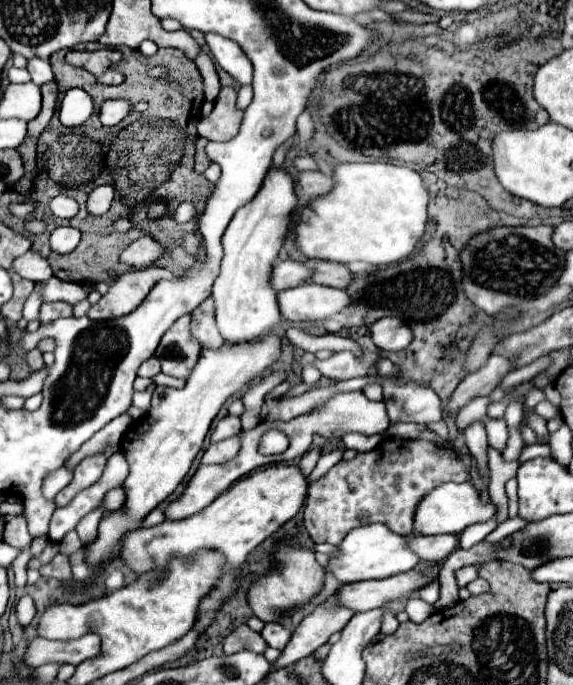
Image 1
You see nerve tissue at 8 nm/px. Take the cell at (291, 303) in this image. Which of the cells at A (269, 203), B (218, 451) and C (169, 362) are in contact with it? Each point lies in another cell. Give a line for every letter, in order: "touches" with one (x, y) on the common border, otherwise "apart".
A: touches (278, 307)
B: apart
C: apart

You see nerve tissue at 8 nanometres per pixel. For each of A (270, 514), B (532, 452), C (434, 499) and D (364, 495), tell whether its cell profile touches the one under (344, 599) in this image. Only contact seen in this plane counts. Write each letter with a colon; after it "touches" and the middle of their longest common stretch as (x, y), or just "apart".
A: apart
B: apart
C: apart
D: apart

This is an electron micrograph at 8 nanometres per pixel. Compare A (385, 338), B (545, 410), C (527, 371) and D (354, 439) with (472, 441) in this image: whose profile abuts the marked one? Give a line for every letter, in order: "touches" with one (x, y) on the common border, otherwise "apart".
A: apart
B: apart
C: apart
D: apart

